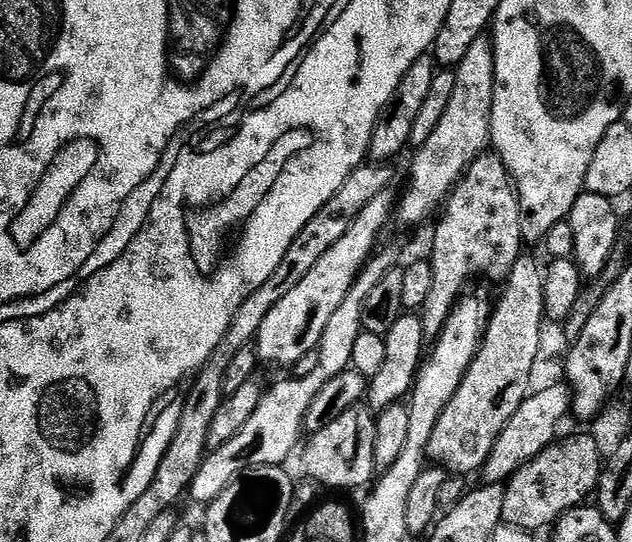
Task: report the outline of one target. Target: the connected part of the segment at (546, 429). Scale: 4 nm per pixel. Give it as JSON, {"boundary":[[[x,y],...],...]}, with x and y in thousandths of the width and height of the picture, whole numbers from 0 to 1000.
{"boundary":[[[894,705],[861,720],[861,723],[835,729],[831,740],[820,749],[818,760],[807,771],[805,782],[790,801],[761,869],[763,876],[769,876],[774,880],[769,884],[782,891],[801,891],[823,862],[840,852],[883,810],[884,782],[903,755],[907,760],[916,755],[916,736],[908,731],[908,720]]]}

